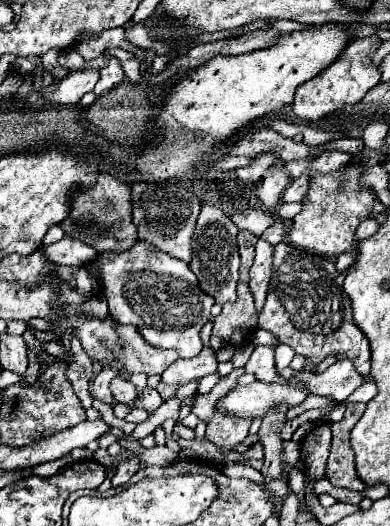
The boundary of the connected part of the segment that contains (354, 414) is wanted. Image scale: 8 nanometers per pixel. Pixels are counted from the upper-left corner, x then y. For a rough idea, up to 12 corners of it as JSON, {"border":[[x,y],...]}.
{"border":[[348,402],[344,418],[332,424],[326,476],[332,486],[356,492],[350,430],[366,404]]}

